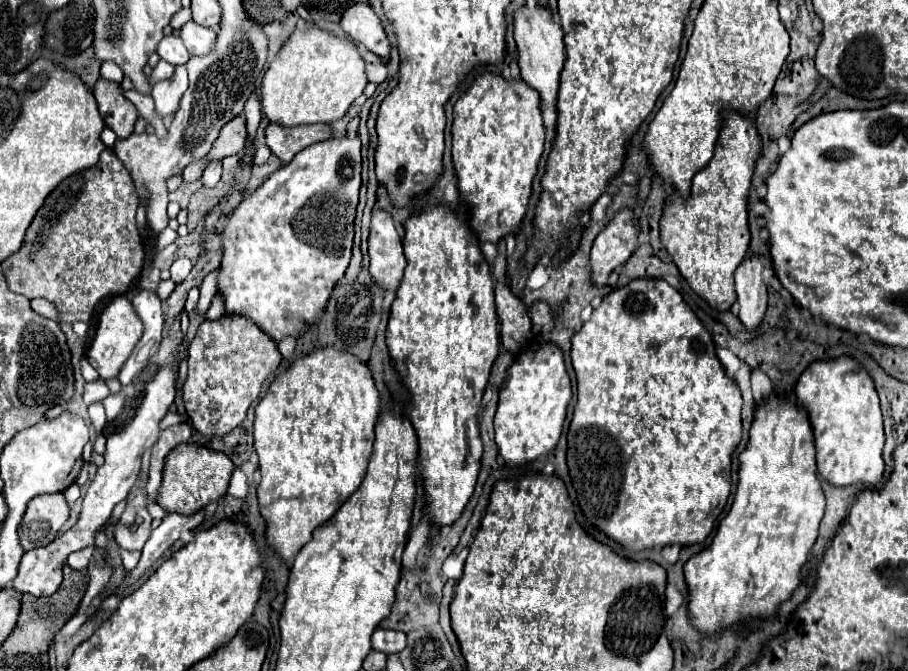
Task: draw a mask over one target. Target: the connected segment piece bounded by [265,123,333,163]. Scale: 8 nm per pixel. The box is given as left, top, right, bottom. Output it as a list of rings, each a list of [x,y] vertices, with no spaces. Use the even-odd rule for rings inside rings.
[[[267,125],[265,139],[269,149],[285,163],[289,163],[301,149],[327,141],[333,137],[331,125],[295,125],[293,129],[283,129],[283,125]]]

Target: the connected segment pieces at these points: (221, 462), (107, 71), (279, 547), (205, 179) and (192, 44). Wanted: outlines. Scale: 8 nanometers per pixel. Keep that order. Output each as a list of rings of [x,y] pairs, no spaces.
[[[193,443],[177,445],[167,455],[165,469],[163,469],[161,495],[159,495],[157,503],[167,513],[193,515],[199,509],[203,509],[207,503],[225,497],[233,469],[235,469],[233,461],[225,453],[221,453],[221,451],[213,451],[213,449],[207,449],[207,447],[199,447],[199,445],[193,445]]]
[[[105,61],[101,65],[101,77],[111,81],[111,83],[121,83],[123,81],[123,71],[113,61]]]
[[[333,347],[315,349],[277,375],[267,395],[255,407],[255,451],[259,455],[261,483],[257,485],[259,511],[265,519],[267,545],[285,561],[293,563],[299,549],[311,539],[315,527],[331,519],[363,481],[367,461],[373,453],[375,421],[379,415],[379,393],[367,363]]]
[[[213,161],[213,163],[209,163],[209,167],[205,169],[205,173],[203,173],[203,177],[201,177],[201,183],[203,183],[205,187],[215,187],[219,179],[221,179],[221,161]]]
[[[189,21],[181,27],[181,39],[183,39],[183,43],[191,55],[211,53],[213,45],[215,45],[215,37],[217,37],[217,33],[213,29],[201,27],[193,21]]]

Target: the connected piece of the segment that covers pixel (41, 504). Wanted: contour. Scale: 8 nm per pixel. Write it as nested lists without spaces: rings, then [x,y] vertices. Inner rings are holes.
[[[63,493],[37,495],[29,501],[19,527],[21,545],[25,551],[51,543],[59,529],[69,519],[69,507]]]

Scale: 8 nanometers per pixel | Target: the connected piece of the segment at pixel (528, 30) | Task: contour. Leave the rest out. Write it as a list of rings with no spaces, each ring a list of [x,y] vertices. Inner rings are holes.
[[[535,1],[519,7],[515,11],[515,41],[519,51],[519,69],[521,79],[533,87],[541,97],[541,109],[557,105],[557,91],[559,91],[559,73],[565,63],[565,45],[563,45],[563,29],[551,17],[547,7],[541,9]]]

